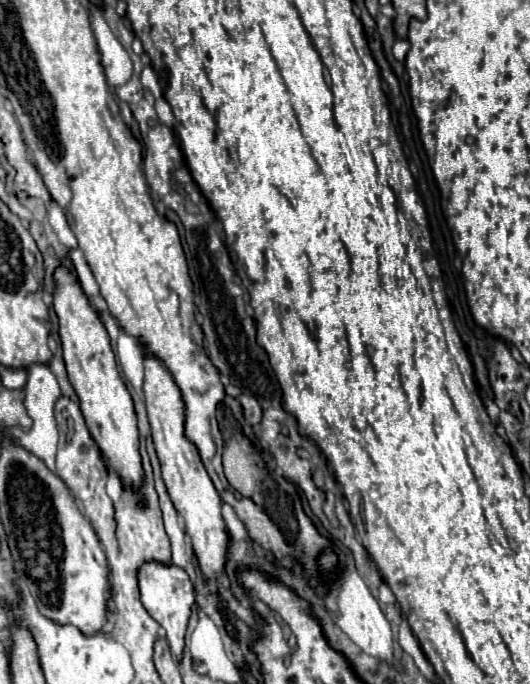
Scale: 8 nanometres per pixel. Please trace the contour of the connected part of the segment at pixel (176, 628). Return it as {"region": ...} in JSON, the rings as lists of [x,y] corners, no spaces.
{"region":[[[150,562],[140,568],[138,582],[140,582],[140,594],[142,594],[144,608],[166,630],[166,640],[170,644],[170,650],[176,656],[176,660],[180,662],[182,652],[184,652],[184,634],[186,634],[192,604],[194,604],[194,588],[192,588],[188,574],[174,564],[166,566],[166,564]]]}

